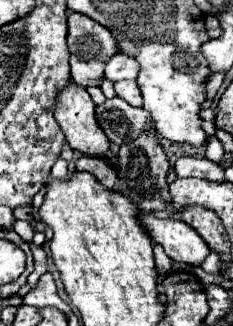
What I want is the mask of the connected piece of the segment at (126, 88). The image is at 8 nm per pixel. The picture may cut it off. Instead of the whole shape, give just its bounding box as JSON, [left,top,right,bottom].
[114,80,142,106]

